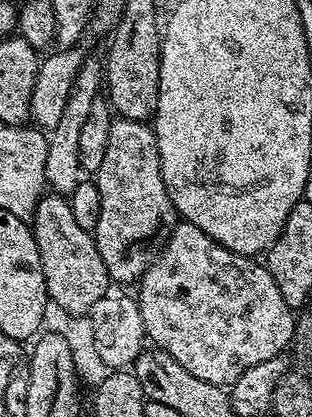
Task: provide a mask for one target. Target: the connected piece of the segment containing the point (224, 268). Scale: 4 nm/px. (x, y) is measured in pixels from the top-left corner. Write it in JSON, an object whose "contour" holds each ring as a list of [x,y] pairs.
{"contour":[[[182,221],[175,226],[170,236],[164,240],[164,246],[157,252],[156,258],[143,271],[142,278],[137,280],[137,287],[136,300],[140,316],[143,318],[145,338],[161,350],[172,353],[172,357],[176,361],[180,361],[180,365],[184,365],[184,369],[188,369],[188,373],[192,373],[192,377],[200,377],[200,381],[208,381],[217,387],[229,388],[230,384],[238,380],[240,373],[244,373],[244,369],[252,369],[252,365],[260,365],[260,361],[268,361],[272,357],[283,354],[292,341],[295,312],[284,301],[284,297],[280,297],[280,289],[276,289],[276,281],[272,281],[272,273],[269,269],[257,258],[241,255],[216,241],[212,241],[212,237],[208,237],[208,233],[196,229],[196,225],[191,223]]]}

